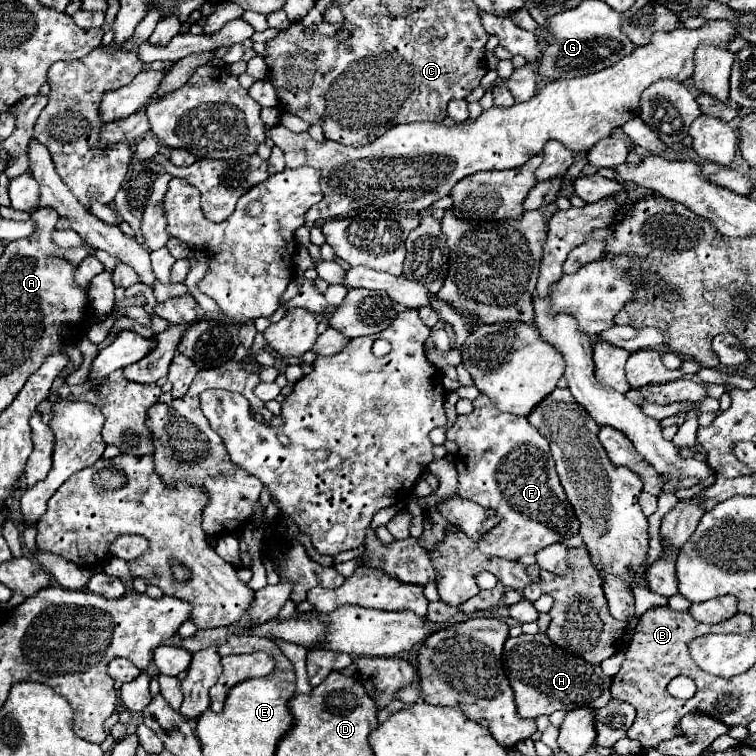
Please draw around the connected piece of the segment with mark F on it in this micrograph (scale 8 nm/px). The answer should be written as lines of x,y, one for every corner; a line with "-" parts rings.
479,395
473,399
473,411
467,415
457,415
455,423
445,435
449,441
459,445
459,457
455,457
455,467
459,473
459,497
475,501
487,509
495,509
501,517
501,523
495,525
483,539
479,539
477,545
483,553
503,559
519,559
523,555
535,555
551,543
579,535
579,521
559,483
549,441
545,441
545,437
531,427
525,417
503,413
489,397

